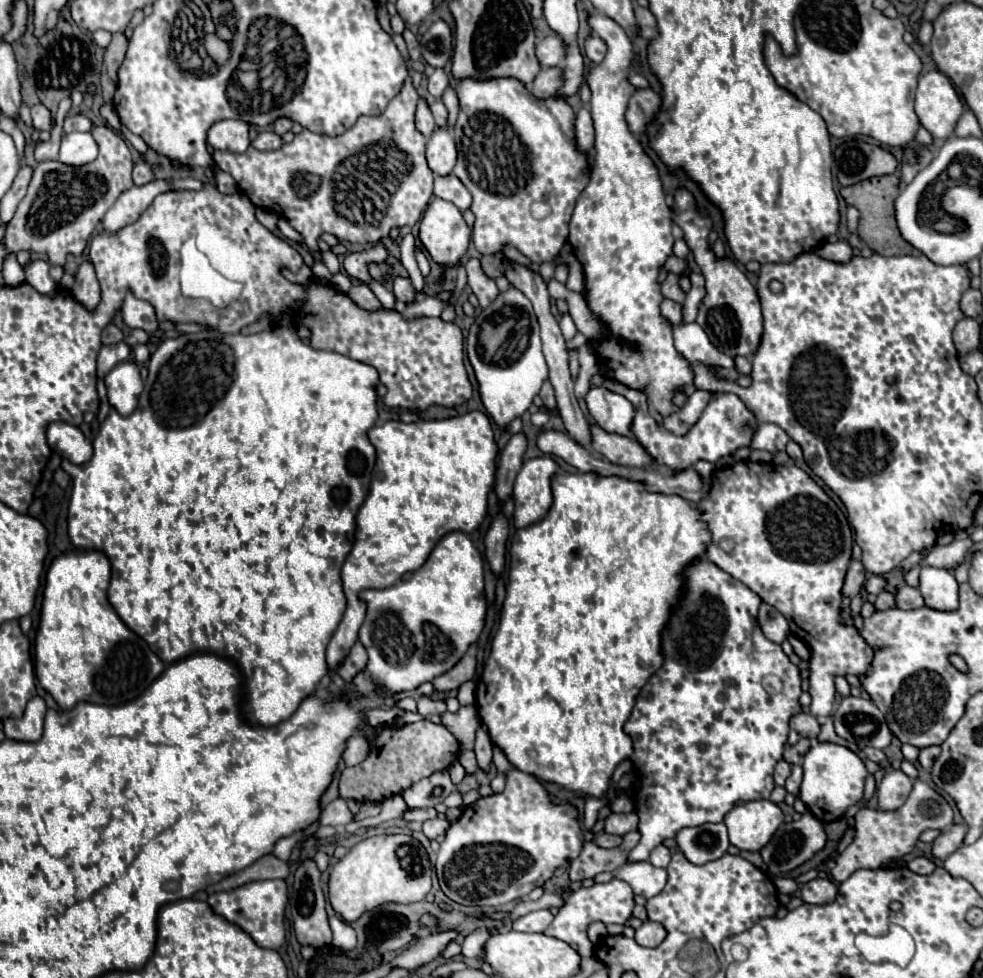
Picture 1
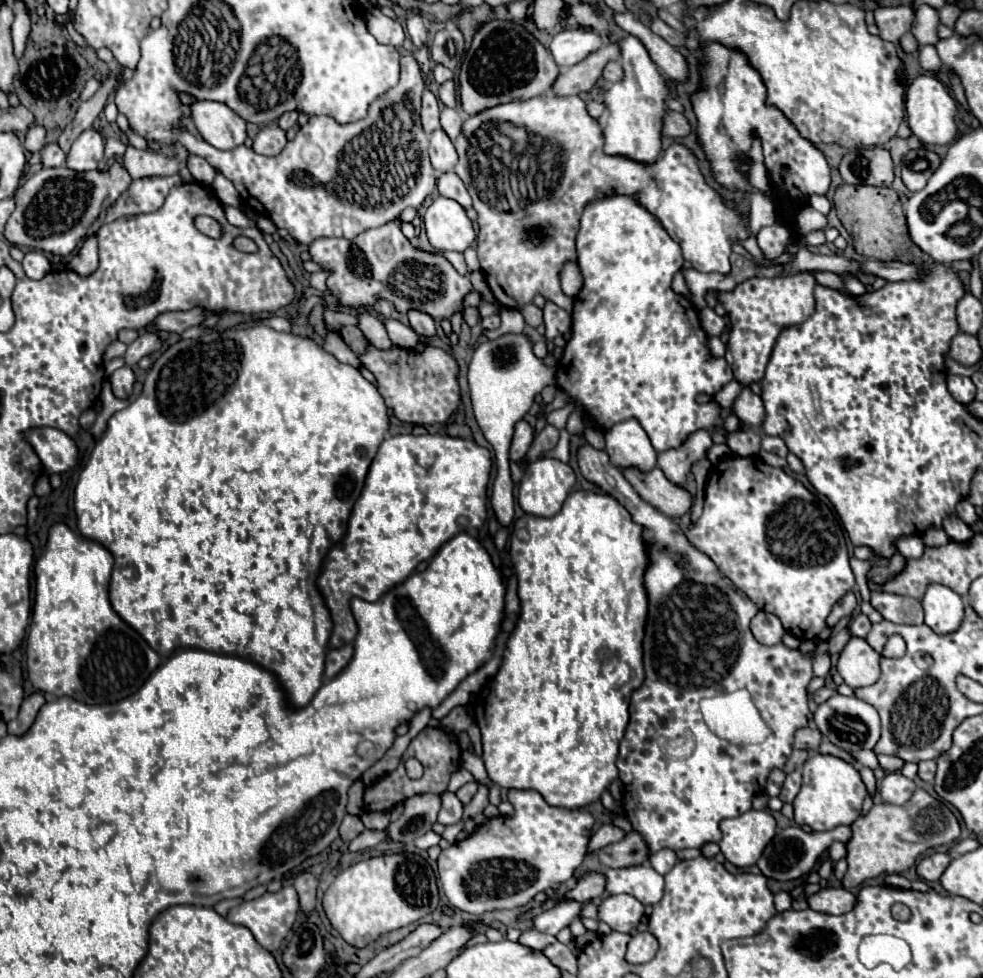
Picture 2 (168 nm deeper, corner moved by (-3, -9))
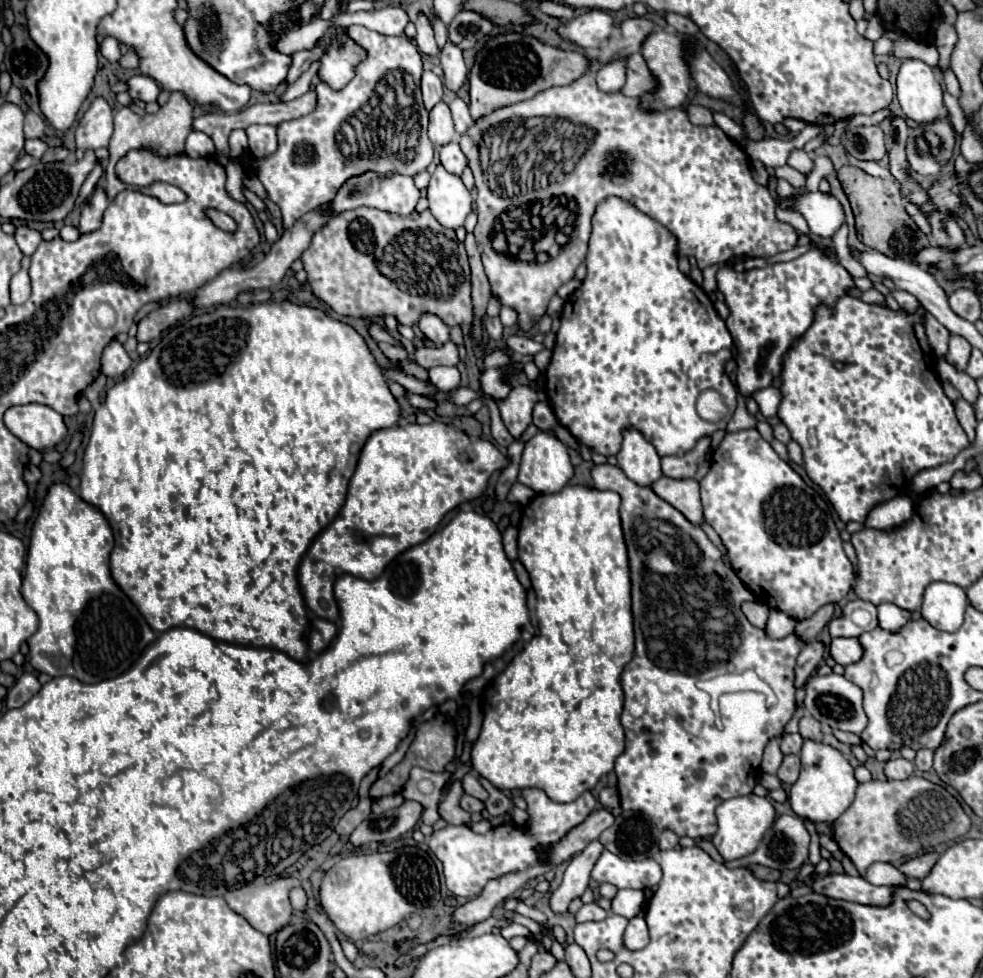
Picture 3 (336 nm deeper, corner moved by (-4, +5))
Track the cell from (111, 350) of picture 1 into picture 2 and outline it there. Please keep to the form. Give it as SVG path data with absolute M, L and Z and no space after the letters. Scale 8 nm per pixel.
M145 332L133 344L129 344L129 348L125 352L125 362L127 362L127 366L137 364L143 356L149 356L151 352L155 352L159 348L161 348L161 338L155 332Z

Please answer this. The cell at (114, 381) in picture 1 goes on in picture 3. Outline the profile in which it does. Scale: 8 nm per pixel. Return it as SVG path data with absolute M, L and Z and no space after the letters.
M112 340L112 344L108 344L108 348L104 348L102 354L102 372L112 378L122 378L130 370L130 366L132 360L122 348L122 344L118 340Z

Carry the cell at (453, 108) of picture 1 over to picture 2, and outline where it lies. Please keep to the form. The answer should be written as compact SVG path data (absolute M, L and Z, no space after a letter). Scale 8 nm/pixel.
M447 80L439 86L439 100L449 106L449 108L455 108L457 106L457 96L455 96L455 80Z

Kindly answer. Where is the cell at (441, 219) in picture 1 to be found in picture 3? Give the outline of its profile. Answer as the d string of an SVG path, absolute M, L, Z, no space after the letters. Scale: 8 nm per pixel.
M440 164L428 184L428 202L432 216L444 228L464 226L466 216L472 212L472 196L458 176L446 172Z

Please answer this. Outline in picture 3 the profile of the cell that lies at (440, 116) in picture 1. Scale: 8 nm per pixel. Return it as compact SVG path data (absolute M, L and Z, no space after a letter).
M454 98L450 104L450 110L452 110L452 118L454 118L454 124L456 124L456 130L462 134L462 132L466 132L466 128L468 128L468 124L472 122L472 118L470 118L470 112L468 112L468 106L466 106L466 102L462 100L462 98Z

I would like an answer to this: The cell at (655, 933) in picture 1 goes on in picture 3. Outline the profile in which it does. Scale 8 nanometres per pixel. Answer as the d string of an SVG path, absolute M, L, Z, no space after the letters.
M642 916L632 918L624 932L624 946L634 952L634 950L642 950L648 942L650 942L650 934L648 934L646 920Z

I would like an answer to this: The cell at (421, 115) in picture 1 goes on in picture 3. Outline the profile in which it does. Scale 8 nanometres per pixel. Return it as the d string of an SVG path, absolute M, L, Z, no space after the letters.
M430 70L422 74L422 96L426 110L432 110L442 100L442 80Z

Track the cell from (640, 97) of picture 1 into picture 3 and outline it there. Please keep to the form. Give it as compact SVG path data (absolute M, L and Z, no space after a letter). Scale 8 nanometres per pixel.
M690 104L686 108L686 114L688 114L688 118L690 118L692 124L698 124L698 126L710 126L710 124L714 124L710 110L706 110L704 106L692 106Z

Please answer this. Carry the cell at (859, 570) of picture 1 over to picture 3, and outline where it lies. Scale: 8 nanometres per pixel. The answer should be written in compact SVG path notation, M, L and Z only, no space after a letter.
M824 604L812 618L808 620L800 620L796 624L796 630L794 632L800 632L800 636L808 636L808 642L812 642L818 632L834 618L834 604Z

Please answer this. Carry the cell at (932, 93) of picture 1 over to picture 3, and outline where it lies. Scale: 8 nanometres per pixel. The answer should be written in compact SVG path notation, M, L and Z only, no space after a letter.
M904 60L896 78L896 96L904 114L918 124L938 120L944 110L942 86L922 60Z

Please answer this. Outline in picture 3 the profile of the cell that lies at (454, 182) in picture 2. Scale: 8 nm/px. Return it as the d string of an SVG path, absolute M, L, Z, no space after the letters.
M456 142L446 144L440 148L440 164L454 176L462 176L462 170L466 168L466 156L462 154L460 146Z

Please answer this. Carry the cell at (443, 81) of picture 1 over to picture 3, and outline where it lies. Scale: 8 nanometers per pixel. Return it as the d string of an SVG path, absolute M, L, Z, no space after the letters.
M432 20L432 26L434 26L434 34L436 34L438 50L442 50L442 48L446 46L446 24L440 22L440 20Z

